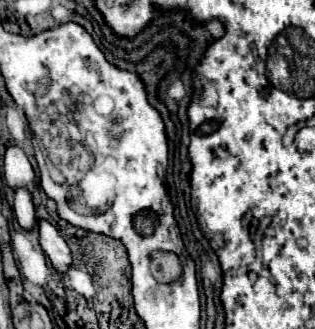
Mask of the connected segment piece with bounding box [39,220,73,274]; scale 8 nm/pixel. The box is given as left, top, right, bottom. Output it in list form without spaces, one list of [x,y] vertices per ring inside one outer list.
[[[45,220],[39,222],[39,244],[59,274],[65,274],[71,268],[73,256],[67,242],[61,238],[57,228]]]

